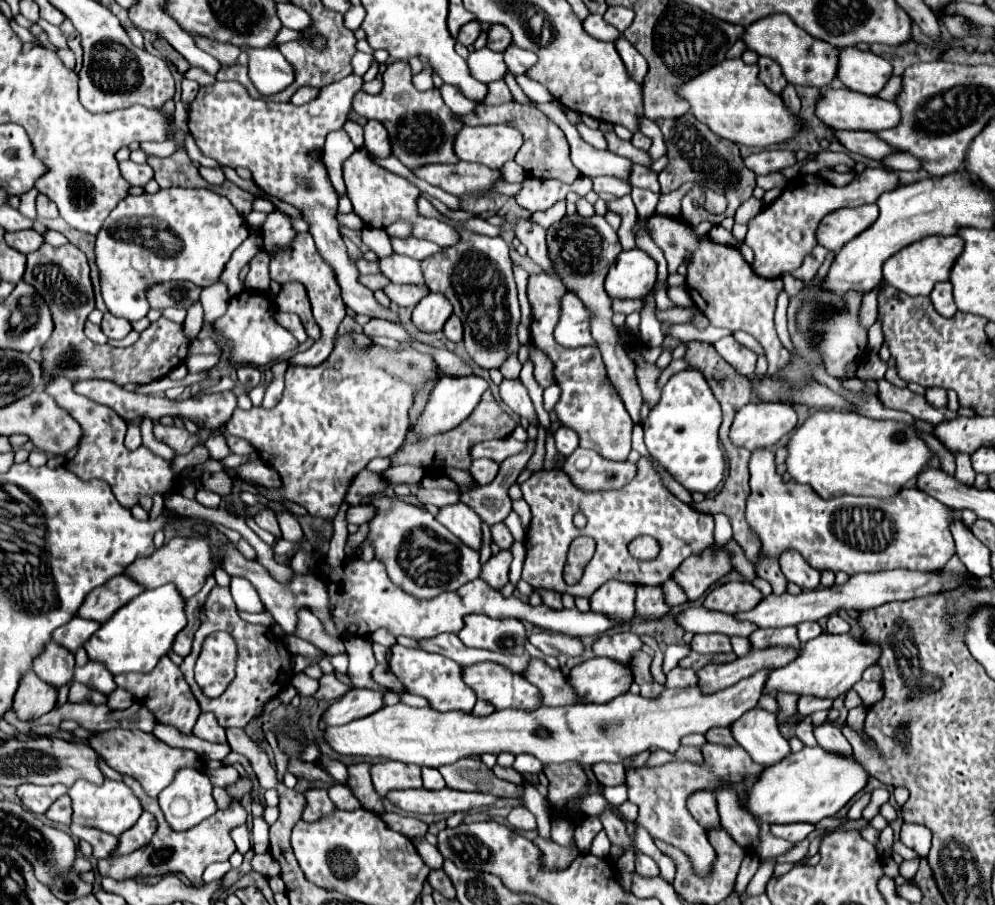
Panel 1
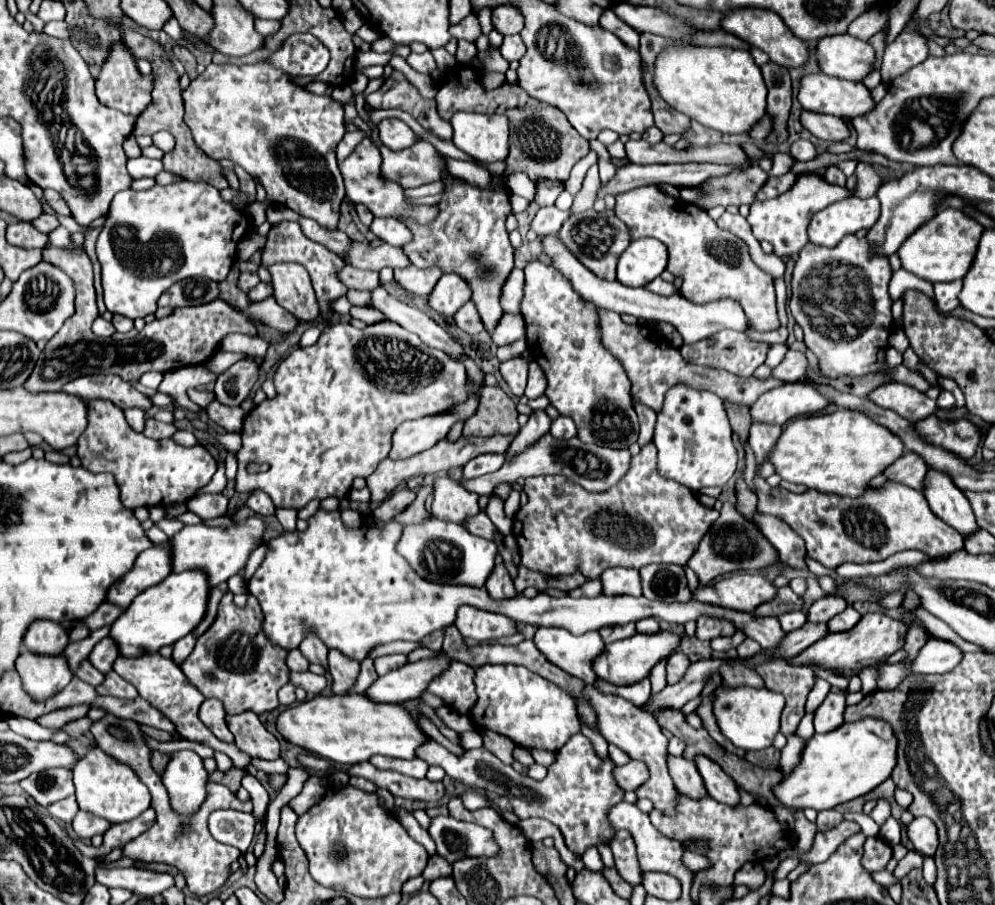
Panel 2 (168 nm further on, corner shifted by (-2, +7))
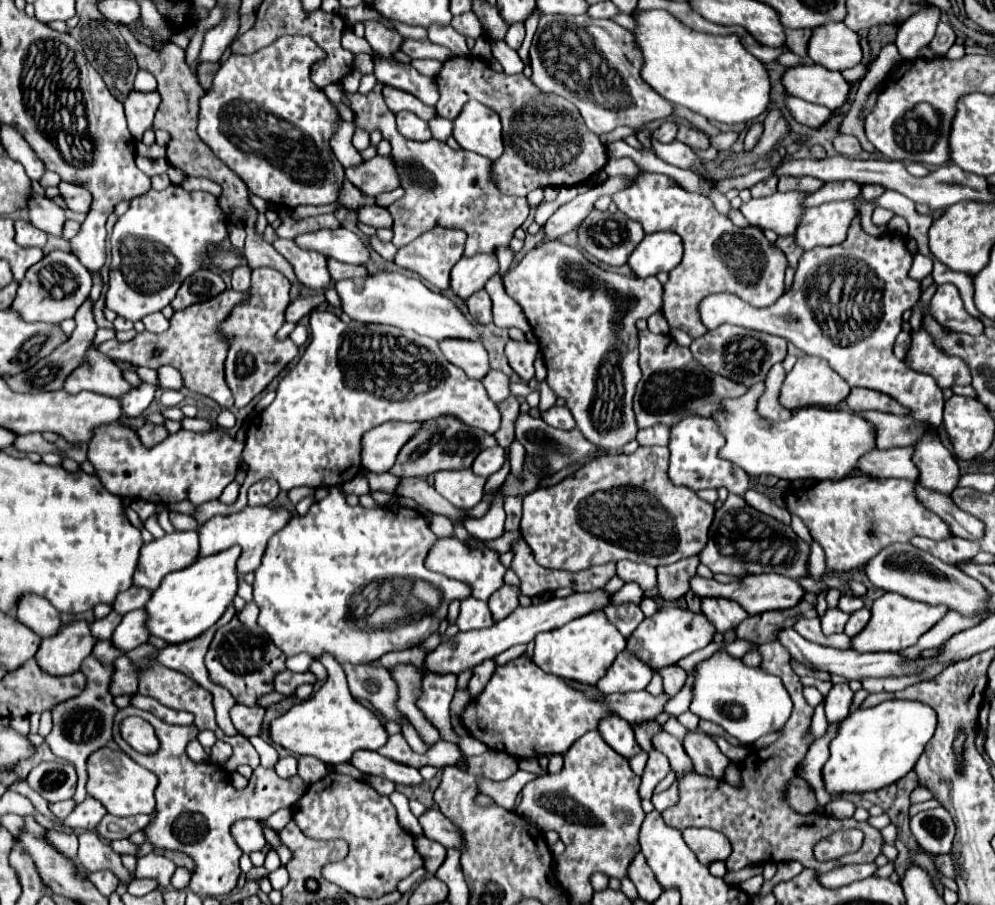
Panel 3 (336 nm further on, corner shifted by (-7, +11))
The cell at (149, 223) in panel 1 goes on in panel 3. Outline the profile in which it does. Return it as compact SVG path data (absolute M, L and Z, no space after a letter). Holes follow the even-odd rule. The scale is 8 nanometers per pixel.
M169 185L163 191L149 189L147 193L131 199L129 209L117 219L111 233L111 267L107 309L117 315L141 321L145 315L161 311L175 297L181 283L203 267L203 255L219 247L229 237L229 217L219 205L219 199L207 191L185 191L181 185Z

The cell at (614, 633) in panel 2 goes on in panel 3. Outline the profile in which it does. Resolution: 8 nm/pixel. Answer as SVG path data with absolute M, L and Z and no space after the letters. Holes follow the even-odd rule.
M627 603L623 607L607 607L603 611L609 623L615 625L623 637L629 637L637 629L637 625L643 621L643 613L639 605L633 605L633 603Z

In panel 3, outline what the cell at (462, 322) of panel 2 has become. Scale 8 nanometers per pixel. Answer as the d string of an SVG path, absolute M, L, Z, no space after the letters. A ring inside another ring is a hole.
M485 289L477 291L475 295L471 295L467 299L467 309L469 309L471 317L477 323L481 323L481 325L489 325L491 323L491 299L489 299Z

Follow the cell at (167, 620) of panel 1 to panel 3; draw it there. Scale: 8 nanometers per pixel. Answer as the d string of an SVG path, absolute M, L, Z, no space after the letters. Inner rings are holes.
M235 545L221 553L209 555L207 559L197 559L193 565L181 571L169 573L153 591L151 601L145 605L149 635L167 643L183 643L199 637L203 631L215 625L237 593L239 575L235 573L235 561L239 553L241 549Z

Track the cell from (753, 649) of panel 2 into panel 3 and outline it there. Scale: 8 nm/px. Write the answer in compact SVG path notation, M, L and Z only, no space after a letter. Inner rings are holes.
M777 641L763 643L757 647L757 651L761 653L761 669L771 675L777 675L793 699L793 713L789 721L785 723L785 727L781 729L783 735L773 745L761 751L753 751L743 761L741 765L743 787L741 789L731 787L711 777L703 777L699 773L689 773L681 777L677 781L679 801L661 813L663 821L679 831L687 827L709 827L709 829L721 831L733 847L731 855L727 857L729 871L739 871L747 865L767 863L767 861L777 861L777 863L799 861L803 867L811 867L821 873L833 867L845 865L845 863L873 863L881 855L881 849L885 843L879 829L871 827L869 823L859 823L855 819L835 819L829 815L823 817L815 813L799 815L791 811L787 803L783 803L783 787L787 785L787 779L791 779L791 775L797 773L797 765L803 761L809 749L809 743L811 743L811 739L807 737L807 729L813 717L813 707L803 697L803 683L791 669L791 657L787 655L787 651L783 651L783 647L779 647ZM851 827L857 827L865 833L863 847L855 855L845 855L843 859L835 863L819 863L813 853L815 845L821 839L829 837L831 833L841 831L841 829L851 829Z

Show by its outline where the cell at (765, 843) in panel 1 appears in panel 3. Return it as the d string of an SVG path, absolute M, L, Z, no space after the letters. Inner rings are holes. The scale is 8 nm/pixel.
M729 764L727 769L725 770L725 782L729 783L733 786L741 786L741 775L740 775L740 768L736 764Z

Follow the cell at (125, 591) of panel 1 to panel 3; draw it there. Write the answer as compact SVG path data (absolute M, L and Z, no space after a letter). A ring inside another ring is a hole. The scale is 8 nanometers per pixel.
M175 531L145 543L133 575L133 585L155 591L167 573L189 567L195 561L195 551L199 551L199 537L195 531Z

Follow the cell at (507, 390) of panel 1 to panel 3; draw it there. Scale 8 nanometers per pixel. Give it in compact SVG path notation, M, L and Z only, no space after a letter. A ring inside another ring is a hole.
M507 341L507 347L505 347L505 355L509 359L509 365L511 369L525 381L529 383L535 375L533 371L533 361L539 353L539 347L535 343L527 343L527 341Z

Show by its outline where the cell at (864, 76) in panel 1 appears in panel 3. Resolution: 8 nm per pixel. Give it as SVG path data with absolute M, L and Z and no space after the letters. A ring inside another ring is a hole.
M827 23L827 27L813 31L809 41L809 57L817 65L833 71L851 69L863 59L859 35L843 23Z

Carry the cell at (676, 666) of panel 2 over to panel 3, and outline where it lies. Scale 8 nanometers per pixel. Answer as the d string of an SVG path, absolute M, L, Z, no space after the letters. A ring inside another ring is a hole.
M671 665L671 667L665 667L665 669L659 669L659 673L663 675L663 687L667 691L667 695L677 695L677 691L683 687L685 679L687 679L687 673L685 669L681 669L679 665Z

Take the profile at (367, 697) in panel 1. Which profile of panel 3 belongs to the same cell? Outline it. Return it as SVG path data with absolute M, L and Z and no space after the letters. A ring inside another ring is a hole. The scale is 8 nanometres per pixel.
M591 591L591 593L575 593L571 597L565 597L565 599L559 599L559 597L553 597L545 603L539 603L539 605L529 605L529 607L519 607L515 609L509 617L501 619L499 623L495 623L493 627L487 627L487 629L477 629L477 631L465 631L465 633L457 633L455 637L451 639L443 639L437 649L433 649L427 657L425 657L425 665L423 665L423 671L427 673L437 673L437 675L445 675L445 673L455 673L459 675L461 671L467 671L467 669L473 669L475 665L479 665L481 661L485 659L493 659L495 655L503 653L505 649L513 647L513 645L519 645L519 643L529 643L535 639L537 633L541 631L551 631L551 629L557 629L565 623L569 623L571 619L579 617L579 615L587 615L591 611L597 611L597 609L603 609L607 607L607 593L605 591Z

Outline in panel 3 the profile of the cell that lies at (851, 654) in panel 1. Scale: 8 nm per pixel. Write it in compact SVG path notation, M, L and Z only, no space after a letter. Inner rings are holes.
M885 593L879 599L875 599L871 609L871 619L867 627L851 637L851 649L859 653L869 651L905 651L907 647L915 645L917 639L929 631L943 615L947 613L947 607L931 607L927 603L915 603L911 599L903 599L903 595Z

